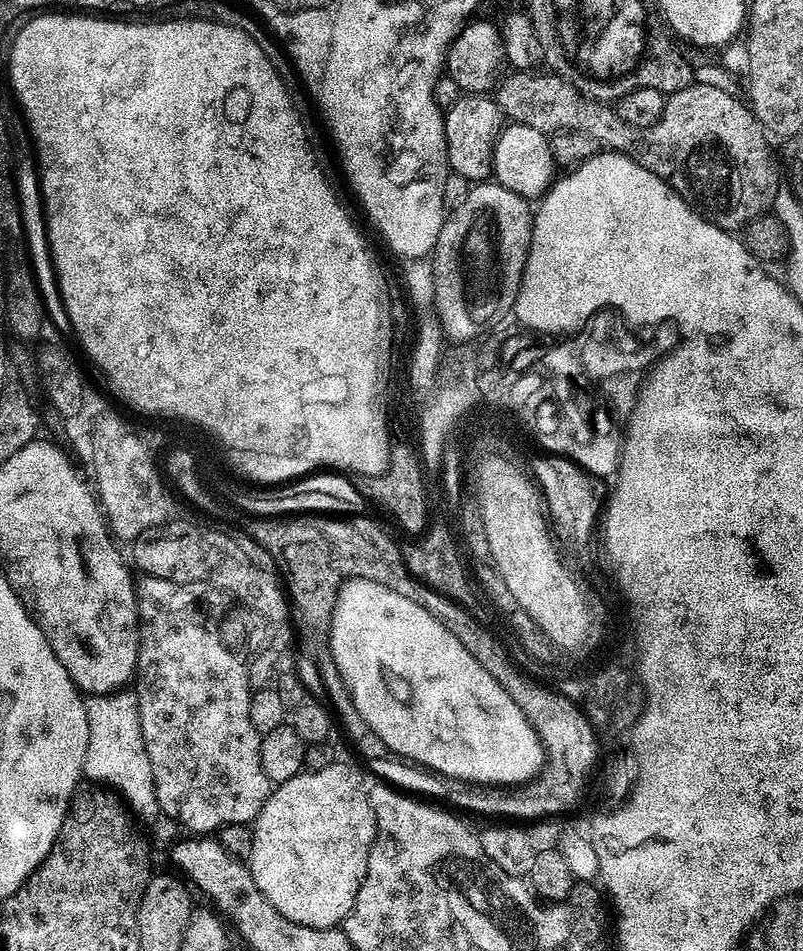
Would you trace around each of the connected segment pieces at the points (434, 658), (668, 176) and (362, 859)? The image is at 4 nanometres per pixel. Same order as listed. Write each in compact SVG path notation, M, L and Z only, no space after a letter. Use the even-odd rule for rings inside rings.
M353 578L341 587L337 597L336 610L332 615L330 643L332 657L346 682L352 701L358 706L358 714L362 714L362 718L366 718L366 724L370 726L370 730L374 730L374 734L378 734L378 738L382 738L382 742L386 742L389 753L395 754L429 773L439 774L449 781L469 780L472 784L488 784L484 786L504 786L500 784L524 786L536 780L545 771L544 743L534 730L534 726L526 718L524 711L518 706L518 702L514 702L514 698L510 698L510 694L506 694L504 687L492 677L490 670L486 670L486 666L482 666L482 662L478 662L478 658L474 658L474 654L470 654L470 650L466 650L466 646L462 646L462 642L458 638L454 638L447 623L441 617L430 614L430 610L426 610L420 601L406 598L402 594L388 589L386 585L380 584L377 580Z
M516 70L511 73L513 76L506 77L507 75L505 75L503 79L495 85L494 99L496 105L500 107L501 113L503 113L511 123L534 126L534 130L545 134L579 134L583 139L591 142L593 145L600 144L596 146L599 146L601 149L620 152L622 155L628 156L634 162L638 162L638 166L642 166L646 170L653 172L662 183L670 185L671 188L674 189L693 210L703 216L704 219L709 220L710 223L716 224L725 230L743 229L744 225L749 224L756 216L763 216L771 209L776 193L779 192L782 187L780 172L776 169L778 160L775 155L772 157L772 148L768 145L769 137L766 135L764 127L757 122L756 115L752 113L751 107L749 107L740 96L726 94L724 91L718 90L718 86L702 86L701 84L693 82L688 88L678 89L678 91L671 93L671 95L665 99L664 113L657 124L649 128L635 128L627 124L626 121L620 117L620 113L615 107L607 108L600 100L583 100L583 98L580 97L579 90L576 89L574 85L567 84L562 77L539 76L538 73L539 71L536 70Z
M334 762L326 770L303 771L275 785L268 801L251 825L254 850L247 858L254 882L262 894L290 922L311 928L335 928L343 925L358 898L366 862L376 833L374 810L370 810L366 779L352 764Z

